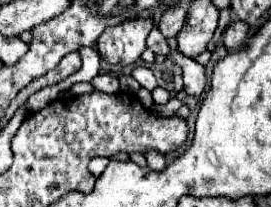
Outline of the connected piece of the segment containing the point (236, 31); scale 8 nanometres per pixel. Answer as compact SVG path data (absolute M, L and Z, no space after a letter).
M232 21L224 33L224 45L228 49L240 47L242 41L248 37L248 33L250 33L250 27L244 21Z

